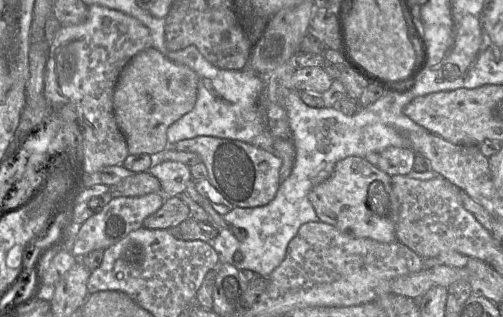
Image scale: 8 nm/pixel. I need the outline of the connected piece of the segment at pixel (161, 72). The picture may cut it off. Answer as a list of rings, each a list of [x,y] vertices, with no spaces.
[[[149,47],[134,55],[122,69],[113,92],[115,121],[125,137],[129,154],[151,155],[164,150],[167,146],[168,127],[193,109],[197,90],[197,74],[185,65],[174,63],[157,49]]]

